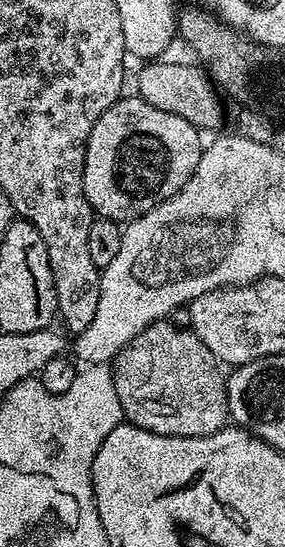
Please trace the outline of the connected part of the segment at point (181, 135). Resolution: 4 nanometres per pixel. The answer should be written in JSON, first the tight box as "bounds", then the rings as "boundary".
{"bounds":[83,95,205,223],"boundary":[[[138,95],[124,96],[93,127],[85,151],[83,164],[83,186],[85,199],[89,199],[92,210],[99,217],[120,223],[136,221],[177,191],[191,178],[197,163],[201,159],[205,145],[199,142],[200,130],[190,125],[181,115],[169,115],[153,107]]]}

